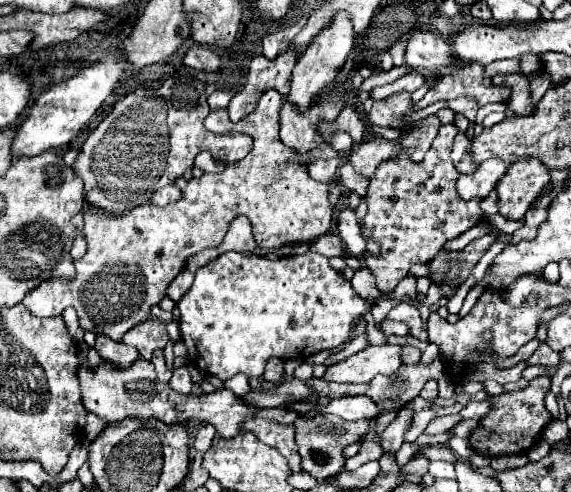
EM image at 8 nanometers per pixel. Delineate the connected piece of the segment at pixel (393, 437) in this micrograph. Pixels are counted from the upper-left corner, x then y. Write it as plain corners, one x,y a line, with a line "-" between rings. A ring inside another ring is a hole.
401,409
397,419
387,425
387,429
381,433
383,453
395,453
403,445
403,435
405,435
405,429
409,427
411,419
413,419
413,411

